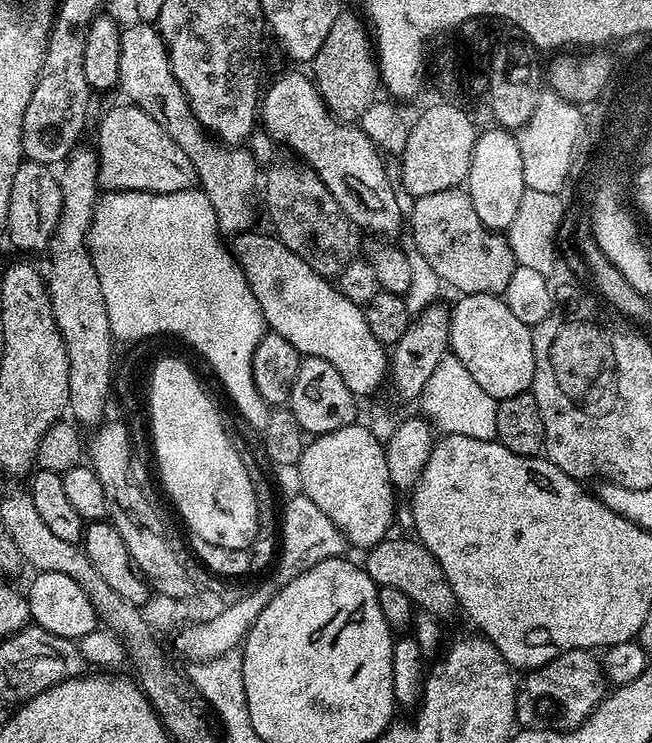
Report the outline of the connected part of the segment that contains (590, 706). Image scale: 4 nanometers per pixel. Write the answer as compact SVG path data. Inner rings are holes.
M587 648L566 650L566 654L558 654L541 668L533 668L522 680L522 691L518 696L516 715L519 723L524 726L531 725L536 716L536 703L539 700L553 700L565 725L575 726L581 724L602 701L609 691L610 684L604 675L604 665L601 657L595 651Z

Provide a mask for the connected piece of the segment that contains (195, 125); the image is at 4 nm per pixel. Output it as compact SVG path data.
M133 22L134 24L130 25L129 28L125 27L123 31L120 33L120 82L118 85L119 91L124 91L126 95L127 103L135 104L140 107L142 110L146 112L146 114L150 114L150 117L154 118L156 122L164 130L166 130L167 134L170 134L174 141L178 142L182 150L186 152L188 158L190 158L190 162L194 164L194 169L197 171L198 178L200 179L199 189L200 191L206 194L206 198L210 198L210 206L214 206L214 214L218 218L218 226L220 227L221 233L229 234L228 232L232 232L231 234L239 234L242 232L249 231L253 227L252 219L255 218L256 212L252 209L252 191L257 191L258 188L258 180L256 184L256 160L251 156L250 153L247 152L247 147L244 146L229 146L227 144L221 144L219 140L211 137L205 132L202 125L198 122L198 118L192 112L192 103L188 101L186 98L186 94L182 90L182 86L180 83L176 81L174 78L174 74L172 73L172 67L170 66L170 62L168 61L168 47L165 46L164 40L161 38L159 31L151 23L141 23L141 22Z

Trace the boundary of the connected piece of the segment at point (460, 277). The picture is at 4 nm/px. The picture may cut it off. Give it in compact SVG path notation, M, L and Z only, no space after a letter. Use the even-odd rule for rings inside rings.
M463 187L451 188L450 190L438 190L434 194L426 194L425 196L417 196L411 201L412 203L412 216L410 212L410 224L412 220L412 236L416 239L416 248L420 251L422 259L428 263L428 268L441 280L444 284L449 284L452 288L457 288L457 293L465 296L473 296L474 294L490 294L491 296L500 296L506 290L506 286L510 283L510 276L514 274L517 267L515 256L512 253L509 244L509 237L501 234L499 231L482 226L482 218L478 218L478 213L474 211L474 202L470 202L467 191Z

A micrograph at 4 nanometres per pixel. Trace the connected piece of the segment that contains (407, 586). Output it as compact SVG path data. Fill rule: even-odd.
M385 538L367 549L365 556L368 557L362 560L364 571L380 588L404 591L419 611L428 612L437 620L447 622L455 612L458 612L458 605L450 582L446 582L442 566L438 566L434 554L430 554L430 550L426 550L424 545L415 539L392 539Z

